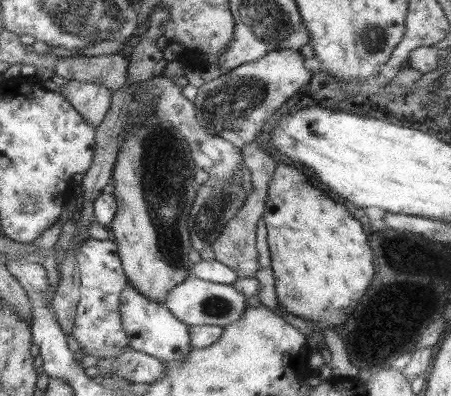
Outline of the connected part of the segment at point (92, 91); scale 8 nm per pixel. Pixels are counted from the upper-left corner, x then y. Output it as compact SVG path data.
M70 80L62 86L62 95L91 126L97 128L111 106L112 90L101 83Z

